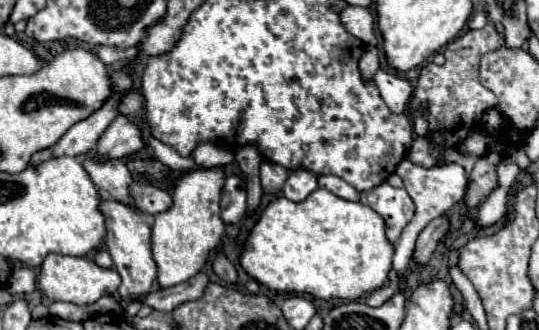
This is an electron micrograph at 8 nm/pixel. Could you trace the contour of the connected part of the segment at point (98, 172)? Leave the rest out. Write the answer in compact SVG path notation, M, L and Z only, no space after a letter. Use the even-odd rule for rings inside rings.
M95 151L89 153L89 157L83 163L85 171L89 173L89 177L93 179L93 183L109 193L109 197L113 201L125 203L129 207L133 207L133 199L129 195L129 187L133 183L133 175L131 171L125 167L123 161L115 159L115 161L107 161L107 163L97 163L95 161Z

